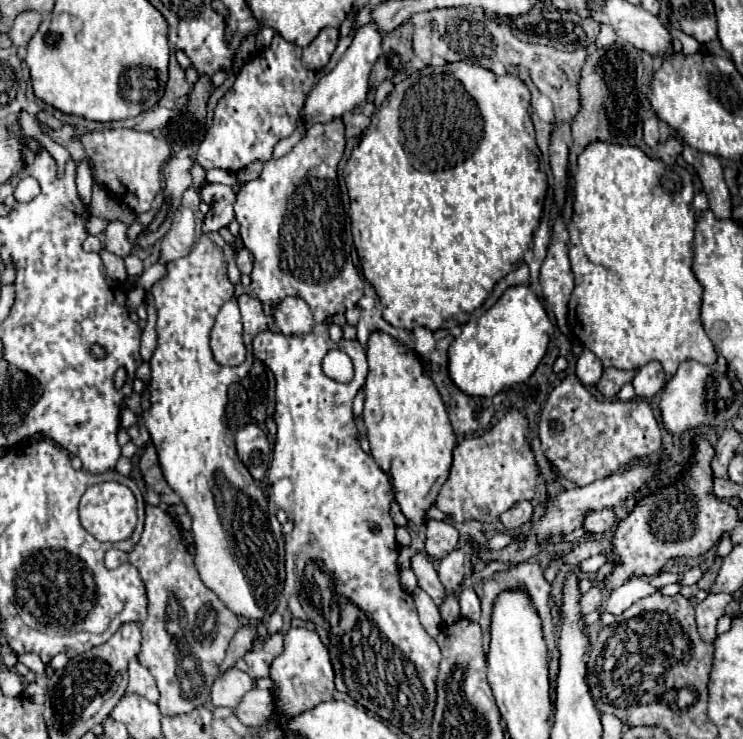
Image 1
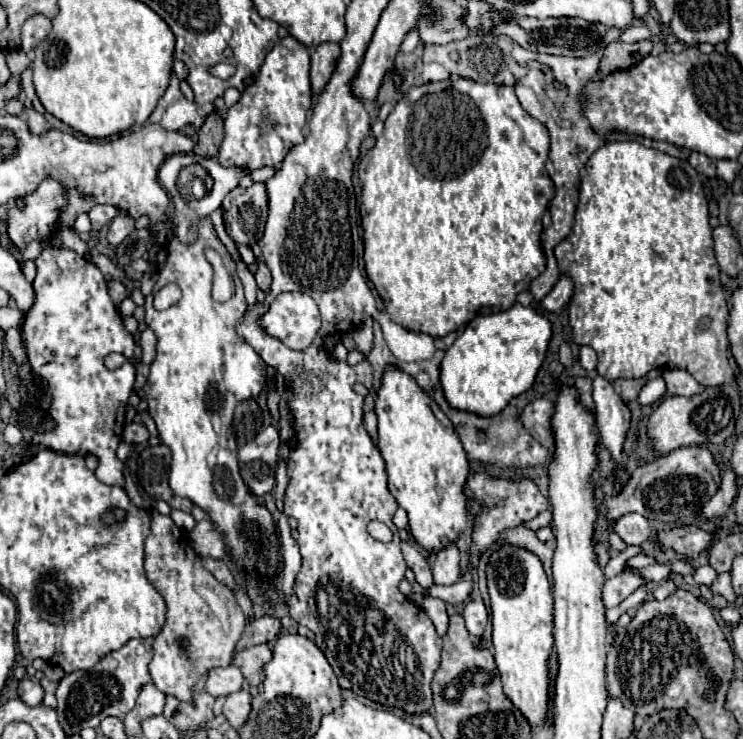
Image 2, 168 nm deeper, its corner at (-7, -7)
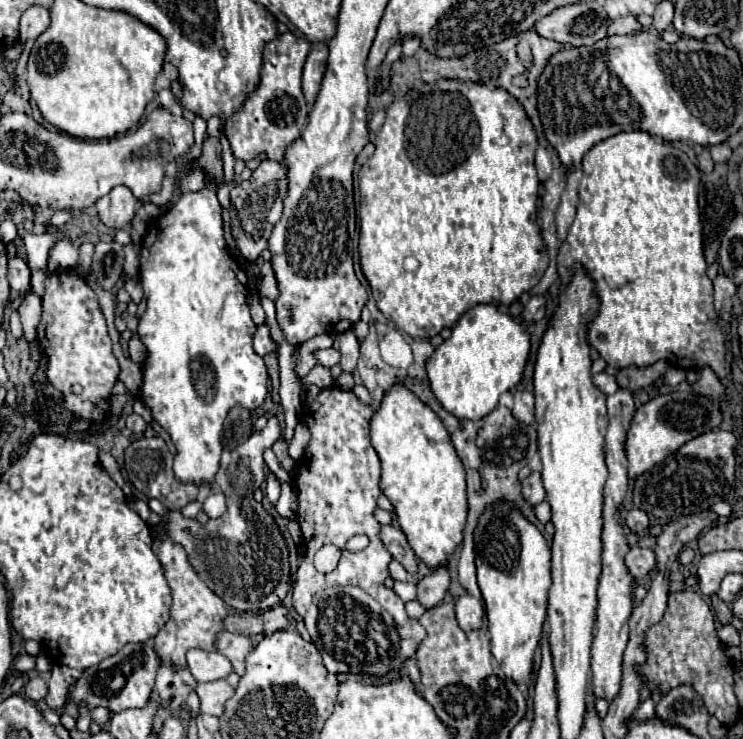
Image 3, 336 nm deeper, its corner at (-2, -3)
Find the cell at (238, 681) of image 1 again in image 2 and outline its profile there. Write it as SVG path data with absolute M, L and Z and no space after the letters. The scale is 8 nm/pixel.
M229 664L225 668L211 668L207 672L207 682L205 682L205 690L211 694L211 696L227 696L227 694L233 694L235 690L241 688L243 684L243 674L237 666Z

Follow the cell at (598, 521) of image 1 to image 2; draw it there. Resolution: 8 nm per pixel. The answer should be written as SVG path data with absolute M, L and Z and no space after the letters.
M625 514L615 522L615 532L623 538L623 542L631 544L643 544L651 536L649 520L641 514Z

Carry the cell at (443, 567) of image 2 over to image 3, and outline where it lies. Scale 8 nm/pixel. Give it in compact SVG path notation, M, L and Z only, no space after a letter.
M438 566L432 570L428 578L422 578L418 582L418 602L426 608L434 608L442 602L446 590L450 586L450 574L446 566Z

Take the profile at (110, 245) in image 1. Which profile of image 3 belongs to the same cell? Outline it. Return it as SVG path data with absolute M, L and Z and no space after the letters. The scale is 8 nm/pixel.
M116 186L110 194L106 194L96 202L96 210L102 224L112 230L126 228L132 222L136 208L138 200L132 196L132 192L126 186Z

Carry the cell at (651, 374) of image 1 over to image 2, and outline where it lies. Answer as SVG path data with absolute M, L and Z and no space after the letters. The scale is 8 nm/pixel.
M665 370L663 380L667 382L667 394L679 394L679 396L695 396L705 390L703 384L699 384L689 372L685 370Z

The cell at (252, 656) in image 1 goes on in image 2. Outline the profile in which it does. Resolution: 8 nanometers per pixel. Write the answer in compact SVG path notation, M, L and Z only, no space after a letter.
M257 644L235 652L233 664L241 668L245 680L251 686L257 686L263 680L263 662L267 662L267 658L271 658L271 648L267 644Z

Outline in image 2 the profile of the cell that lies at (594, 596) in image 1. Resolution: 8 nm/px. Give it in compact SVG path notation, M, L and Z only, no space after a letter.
M627 566L621 574L617 574L615 578L609 578L605 582L603 588L603 602L607 608L615 608L619 606L629 594L633 594L639 586L647 584L647 580L631 566Z

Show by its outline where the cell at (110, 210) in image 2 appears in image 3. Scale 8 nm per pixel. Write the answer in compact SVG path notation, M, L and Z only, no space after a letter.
M56 242L52 252L50 252L48 270L50 272L62 272L66 268L74 268L76 264L78 264L78 246Z

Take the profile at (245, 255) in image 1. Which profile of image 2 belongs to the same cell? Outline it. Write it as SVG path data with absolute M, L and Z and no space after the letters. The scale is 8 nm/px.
M257 262L257 272L255 272L255 280L257 280L257 286L267 294L269 288L271 288L271 272L267 268L265 262Z

